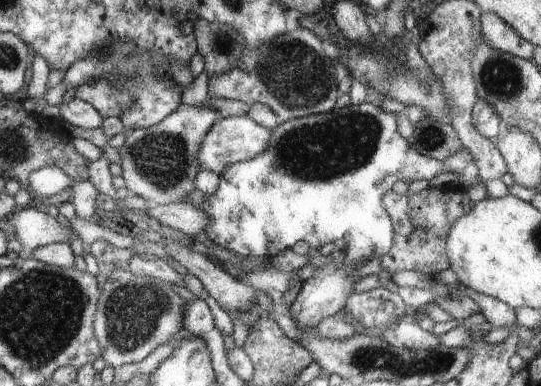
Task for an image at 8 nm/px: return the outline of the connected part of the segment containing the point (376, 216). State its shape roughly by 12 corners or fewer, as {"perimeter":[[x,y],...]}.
{"perimeter":[[370,103],[292,119],[205,195],[206,235],[272,259],[397,237],[396,181],[462,172]]}

